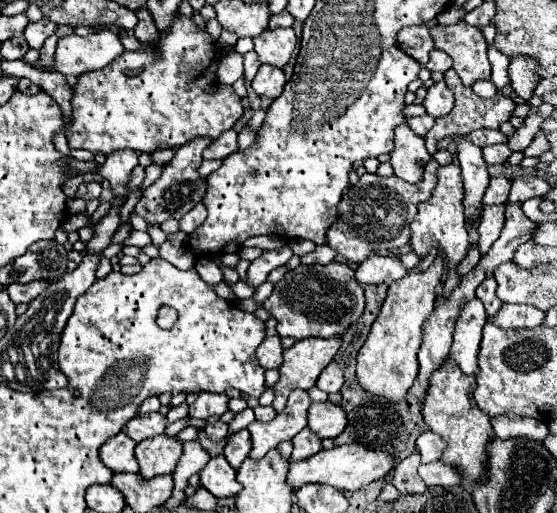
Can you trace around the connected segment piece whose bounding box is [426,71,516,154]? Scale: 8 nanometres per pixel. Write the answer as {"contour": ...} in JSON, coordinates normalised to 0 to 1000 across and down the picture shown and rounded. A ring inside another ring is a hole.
{"contour":[[[815,138],[799,140],[797,146],[803,168],[815,179],[815,187],[819,187],[819,203],[815,203],[811,218],[801,222],[797,230],[786,230],[783,242],[779,242],[779,250],[765,261],[765,288],[768,288],[772,300],[779,300],[786,292],[786,277],[794,269],[804,269],[804,265],[815,265],[815,261],[840,261],[840,257],[858,253],[858,250],[894,253],[901,238],[912,238],[919,230],[919,218],[926,211],[926,199],[916,187],[890,183],[883,191],[865,191],[855,187],[844,170],[833,168]]]}

